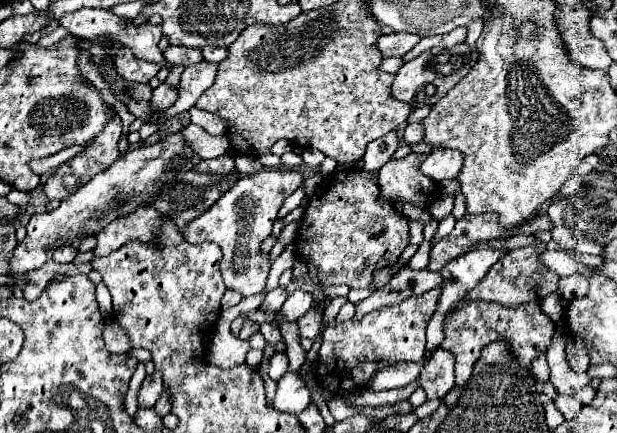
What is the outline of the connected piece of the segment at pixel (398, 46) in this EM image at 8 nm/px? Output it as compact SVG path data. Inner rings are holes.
M394 32L388 36L378 38L376 46L380 48L382 56L404 56L408 50L412 50L416 44L420 42L420 36L416 34L408 34L408 32Z

